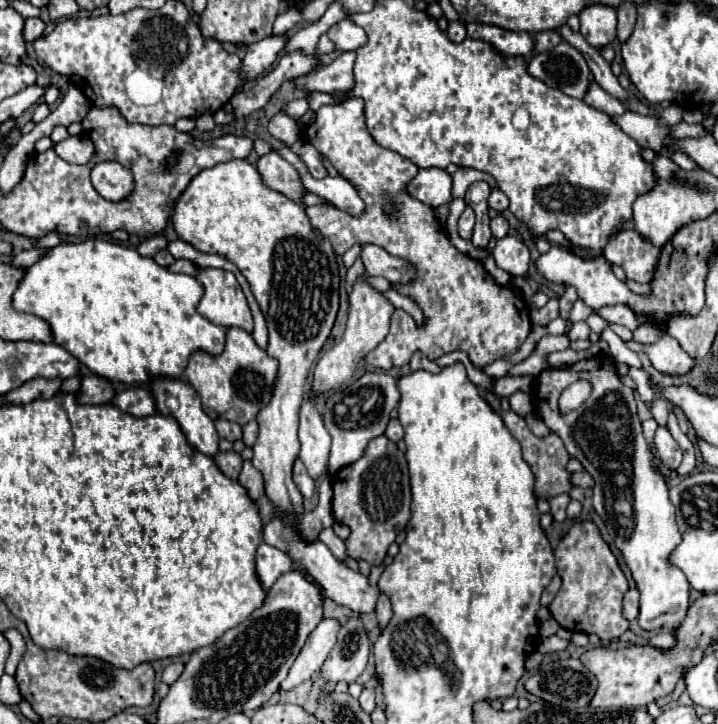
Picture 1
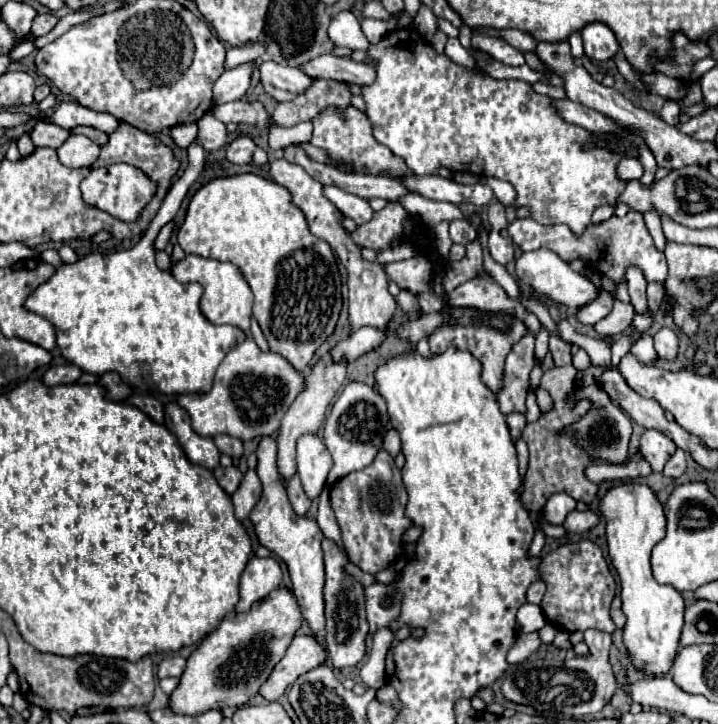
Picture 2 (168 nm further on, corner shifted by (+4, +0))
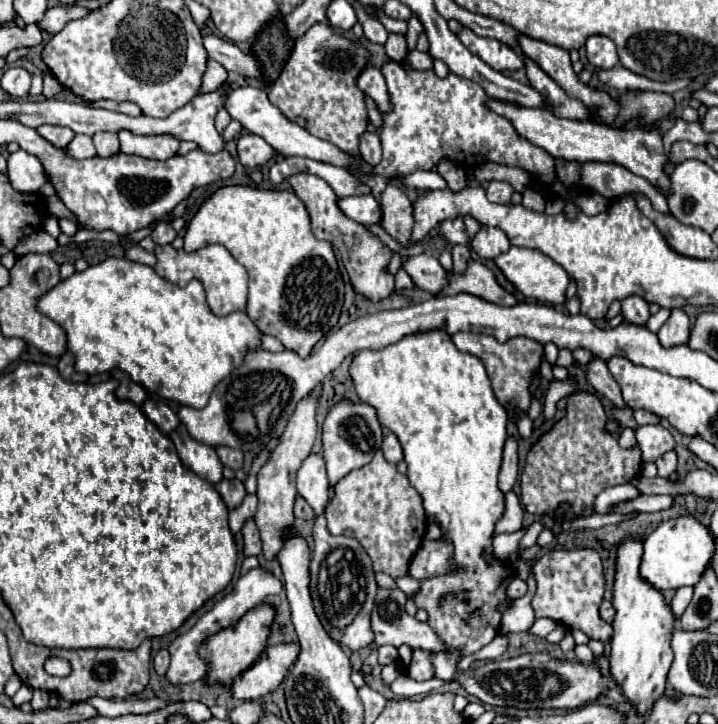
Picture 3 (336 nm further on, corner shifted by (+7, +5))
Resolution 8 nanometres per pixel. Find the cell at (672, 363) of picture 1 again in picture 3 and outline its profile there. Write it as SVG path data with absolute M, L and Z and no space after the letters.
M680 308L672 310L670 318L666 320L666 324L658 330L658 340L660 340L660 344L664 348L672 348L672 346L686 344L688 342L688 336L690 336L688 316Z

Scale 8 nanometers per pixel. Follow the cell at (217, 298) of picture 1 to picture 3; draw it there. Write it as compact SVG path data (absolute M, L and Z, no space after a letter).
M170 244L168 246L156 246L154 250L158 262L156 262L156 272L170 280L172 284L184 286L192 278L200 280L204 284L206 296L208 296L208 306L216 316L228 316L232 312L244 312L246 310L246 296L248 296L248 272L242 264L238 264L232 254L224 246L204 246L196 252L184 252L184 250L174 250Z

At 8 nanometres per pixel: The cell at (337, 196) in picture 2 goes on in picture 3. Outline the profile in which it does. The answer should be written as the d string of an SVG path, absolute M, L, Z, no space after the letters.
M364 194L364 196L348 196L348 198L340 198L338 200L340 210L360 222L360 224L376 224L380 222L382 214L380 214L380 206L376 204L376 198L372 194Z

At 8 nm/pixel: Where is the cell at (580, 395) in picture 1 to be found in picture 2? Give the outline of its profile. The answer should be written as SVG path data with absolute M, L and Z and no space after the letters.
M553 399L553 403L555 403L553 411L541 415L523 431L523 441L529 445L529 471L525 475L525 491L521 495L521 501L533 513L541 511L545 501L557 491L563 491L571 495L575 501L585 503L591 503L599 491L599 485L591 483L585 477L585 469L591 465L591 459L587 459L587 455L583 455L579 447L575 447L575 435L571 435L571 431L563 431L565 427L575 423L575 419L581 419L591 409L591 401L579 399L575 401L573 407L569 399Z

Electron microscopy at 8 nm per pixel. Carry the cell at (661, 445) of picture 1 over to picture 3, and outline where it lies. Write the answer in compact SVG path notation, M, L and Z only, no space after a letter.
M660 424L638 426L636 440L638 440L638 448L642 450L642 462L654 462L662 454L674 450L672 434Z

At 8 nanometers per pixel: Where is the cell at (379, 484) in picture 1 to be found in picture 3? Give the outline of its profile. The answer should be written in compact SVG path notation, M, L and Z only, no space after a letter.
M380 450L370 464L348 472L334 486L326 520L334 536L350 536L364 546L372 558L374 572L386 572L392 578L400 578L408 572L408 562L426 532L426 516L418 492L410 486L406 474L400 474Z

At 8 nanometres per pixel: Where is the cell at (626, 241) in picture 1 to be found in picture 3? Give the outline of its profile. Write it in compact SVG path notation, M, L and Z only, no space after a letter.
M636 294L624 298L624 302L622 302L622 316L624 316L624 320L628 324L642 326L648 320L648 316L650 316L648 302L642 296L636 296Z

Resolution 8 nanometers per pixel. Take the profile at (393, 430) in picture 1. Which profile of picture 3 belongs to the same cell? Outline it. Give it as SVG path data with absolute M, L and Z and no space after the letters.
M390 432L390 434L384 438L382 452L384 452L384 458L388 458L388 462L392 462L392 464L398 464L398 462L402 460L402 446L400 446L396 434Z

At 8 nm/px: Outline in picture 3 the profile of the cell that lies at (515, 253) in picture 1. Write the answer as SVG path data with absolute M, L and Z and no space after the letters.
M482 226L476 238L472 240L472 250L480 258L496 258L504 254L508 248L510 248L508 236L500 228L494 228L494 226Z

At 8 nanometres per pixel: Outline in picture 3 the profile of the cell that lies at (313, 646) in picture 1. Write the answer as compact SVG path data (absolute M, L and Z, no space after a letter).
M298 642L268 646L266 656L252 664L236 682L230 686L236 698L242 700L260 700L280 686L292 664L300 654Z

